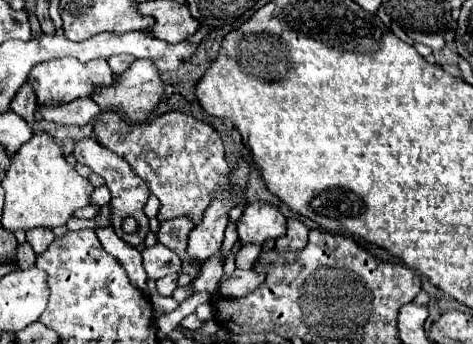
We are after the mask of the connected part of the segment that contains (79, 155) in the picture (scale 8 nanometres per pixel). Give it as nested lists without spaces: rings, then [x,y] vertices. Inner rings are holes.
[[[85,138],[85,140],[81,140],[81,142],[75,146],[73,156],[75,156],[75,160],[77,160],[79,164],[85,164],[85,166],[89,166],[91,170],[97,170],[97,174],[105,180],[107,188],[111,190],[111,226],[113,226],[113,230],[117,232],[117,236],[121,236],[125,242],[129,242],[129,244],[133,244],[133,246],[141,244],[143,238],[145,238],[147,232],[149,232],[149,218],[143,214],[143,206],[145,206],[145,202],[147,202],[147,198],[149,198],[149,190],[145,188],[145,182],[133,174],[133,170],[129,168],[129,164],[127,164],[123,158],[119,158],[119,156],[113,154],[113,152],[109,152],[109,150],[103,148],[101,144],[97,144],[95,138]],[[127,216],[131,216],[131,218],[135,218],[135,220],[139,222],[139,230],[133,232],[133,234],[123,232],[123,226],[121,226],[121,224],[123,224],[123,220],[125,220]]]

